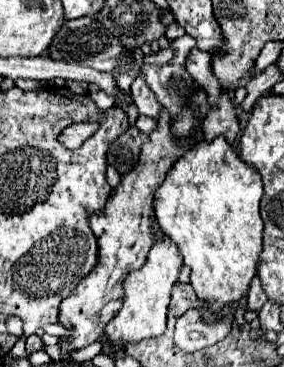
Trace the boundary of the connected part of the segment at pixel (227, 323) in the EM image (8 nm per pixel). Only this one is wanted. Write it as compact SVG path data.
M189 309L177 319L175 325L175 345L183 351L199 351L221 341L233 325L233 315L225 315L213 323L203 321L197 309Z

